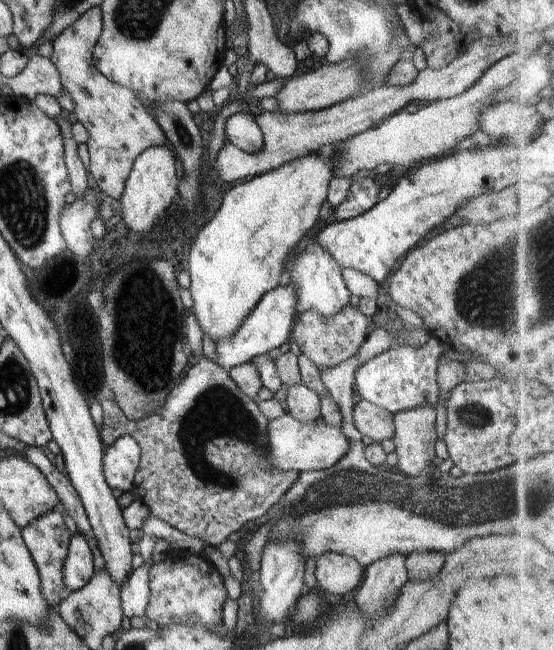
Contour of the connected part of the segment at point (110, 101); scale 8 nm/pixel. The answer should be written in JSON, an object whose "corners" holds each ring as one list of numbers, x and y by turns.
{"corners":[[100,8,88,10,55,39,54,54,49,60,58,70,63,90,74,101,73,120,87,131,90,171,96,186,104,195,120,201,136,158,148,148,163,145,166,138,132,90,109,80,93,66,93,49,102,28]]}

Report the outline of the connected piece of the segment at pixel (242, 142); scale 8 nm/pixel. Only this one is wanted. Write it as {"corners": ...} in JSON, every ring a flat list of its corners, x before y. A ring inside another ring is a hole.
{"corners":[[245,112,234,114,226,120,226,141,246,153,259,152,263,135,254,115]]}

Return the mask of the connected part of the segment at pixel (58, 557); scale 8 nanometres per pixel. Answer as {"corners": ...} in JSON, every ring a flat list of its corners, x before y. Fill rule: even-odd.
{"corners":[[49,511,24,526,21,534,31,558,37,567,43,596,49,602,49,605,52,606,52,609,56,610,56,606,61,602,59,598,60,593,65,587,62,570,69,552,69,543,71,542,71,536,64,523,64,518,58,511]]}

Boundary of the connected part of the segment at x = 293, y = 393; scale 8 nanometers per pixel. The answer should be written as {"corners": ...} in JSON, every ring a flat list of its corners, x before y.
{"corners":[[303,383,288,388,288,413,301,423,316,421,321,415,319,396]]}

